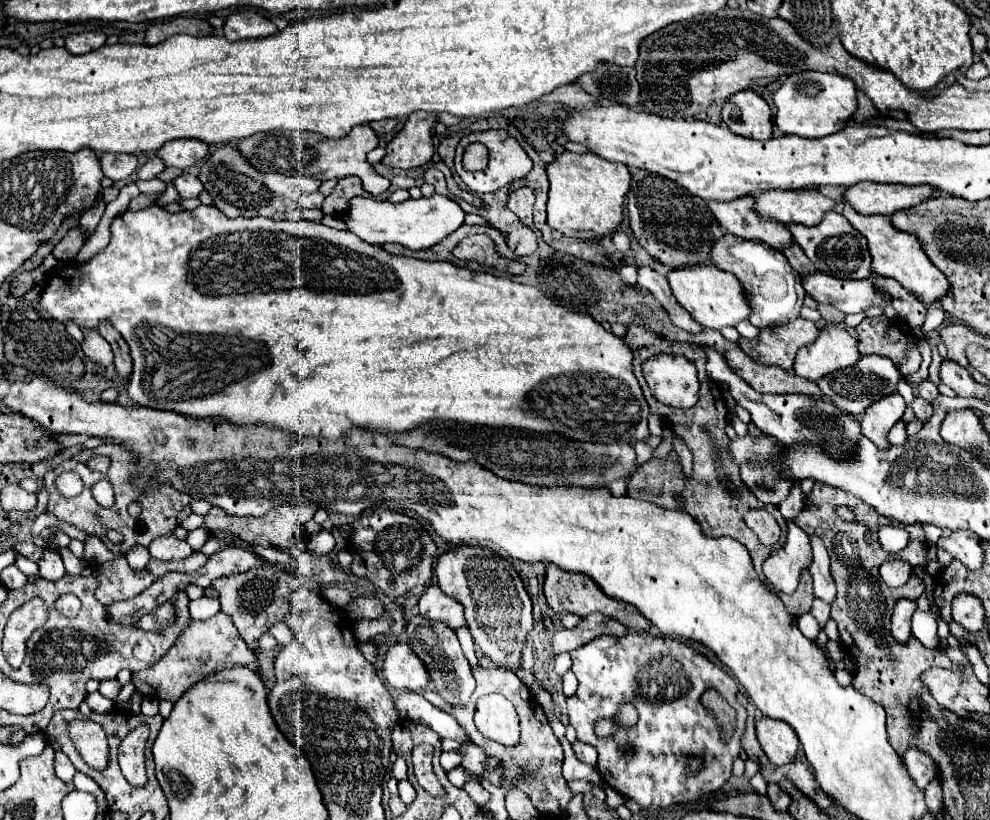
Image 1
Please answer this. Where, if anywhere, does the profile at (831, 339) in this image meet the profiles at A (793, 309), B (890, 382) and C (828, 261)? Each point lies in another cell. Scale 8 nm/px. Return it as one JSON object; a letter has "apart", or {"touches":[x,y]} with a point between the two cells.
{"A":"apart","B":{"touches":[839,370]},"C":"apart"}

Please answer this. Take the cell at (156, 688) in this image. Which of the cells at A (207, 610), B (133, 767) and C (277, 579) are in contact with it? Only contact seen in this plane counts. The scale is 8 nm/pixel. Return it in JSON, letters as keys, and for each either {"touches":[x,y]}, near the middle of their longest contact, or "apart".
{"A":{"touches":[206,618]},"B":"apart","C":{"touches":[237,630]}}

